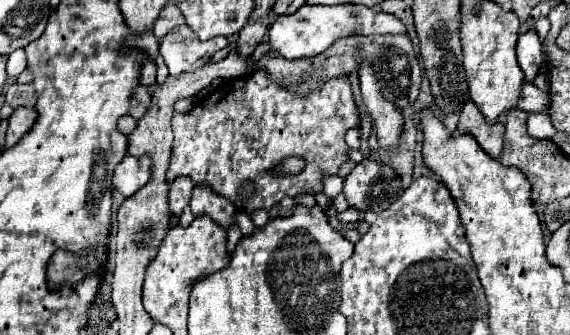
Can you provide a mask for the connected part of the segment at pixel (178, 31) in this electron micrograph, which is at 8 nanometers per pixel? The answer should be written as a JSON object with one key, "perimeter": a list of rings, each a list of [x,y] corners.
{"perimeter":[[[180,25],[174,27],[162,41],[160,41],[160,55],[164,57],[170,77],[186,75],[202,67],[216,51],[228,45],[226,37],[214,37],[208,41],[200,41],[190,27]]]}

